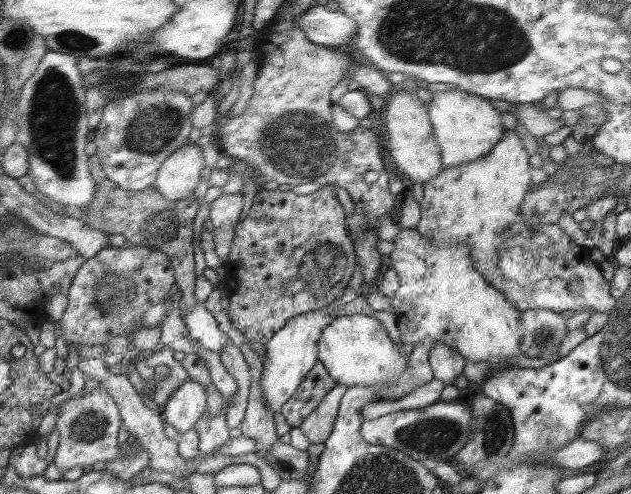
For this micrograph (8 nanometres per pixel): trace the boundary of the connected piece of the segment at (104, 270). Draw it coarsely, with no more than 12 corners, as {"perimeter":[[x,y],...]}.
{"perimeter":[[131,244],[86,259],[60,319],[67,344],[143,326],[177,278]]}

